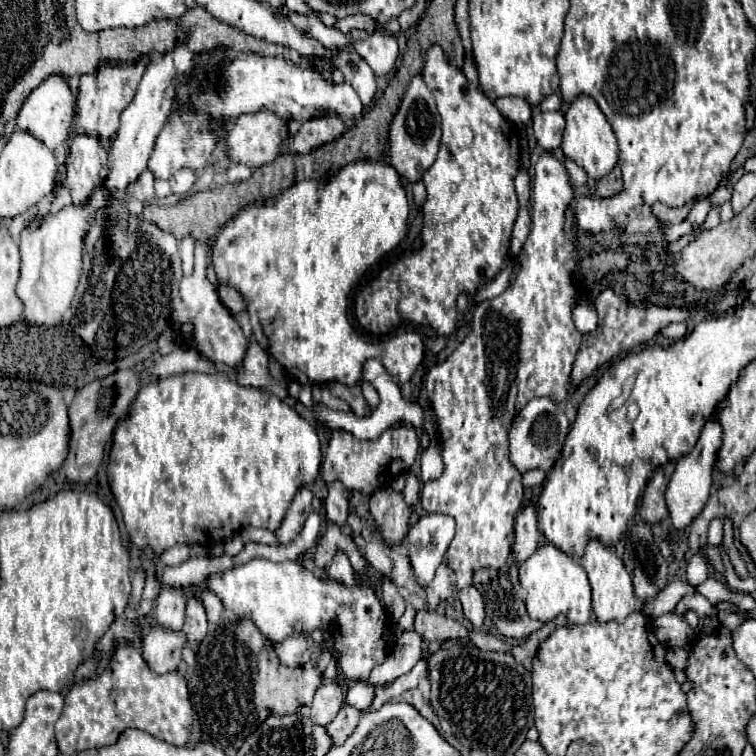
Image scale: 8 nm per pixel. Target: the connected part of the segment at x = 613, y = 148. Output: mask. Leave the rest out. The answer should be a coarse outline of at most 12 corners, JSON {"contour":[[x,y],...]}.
{"contour":[[579,96],[565,112],[565,158],[593,180],[619,160],[611,124]]}

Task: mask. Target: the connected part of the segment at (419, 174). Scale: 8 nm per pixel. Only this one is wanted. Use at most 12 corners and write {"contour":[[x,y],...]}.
{"contour":[[415,76],[391,122],[385,162],[411,184],[435,162],[441,120]]}

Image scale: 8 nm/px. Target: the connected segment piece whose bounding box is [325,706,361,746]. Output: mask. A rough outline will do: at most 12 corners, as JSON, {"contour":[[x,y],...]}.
{"contour":[[343,706],[325,726],[333,744],[339,746],[357,728],[361,712]]}

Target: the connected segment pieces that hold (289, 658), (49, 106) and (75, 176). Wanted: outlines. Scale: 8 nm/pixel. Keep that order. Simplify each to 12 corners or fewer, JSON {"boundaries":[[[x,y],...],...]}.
{"boundaries":[[[301,632],[275,644],[281,664],[299,668],[311,660]],[[49,76],[17,116],[51,152],[69,138],[75,102],[63,76]],[[71,136],[67,188],[85,204],[109,176],[95,136]]]}

